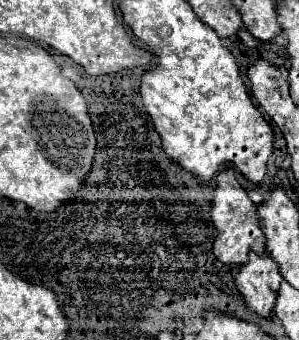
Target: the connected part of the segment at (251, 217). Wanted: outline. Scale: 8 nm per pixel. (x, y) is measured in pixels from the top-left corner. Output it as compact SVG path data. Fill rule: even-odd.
M227 169L217 175L217 187L213 189L213 203L211 203L211 221L217 230L215 243L213 243L213 253L217 259L229 265L243 265L247 261L249 249L257 253L265 253L265 235L259 227L257 213L255 213L255 203L249 199L247 191L239 185L235 171Z

